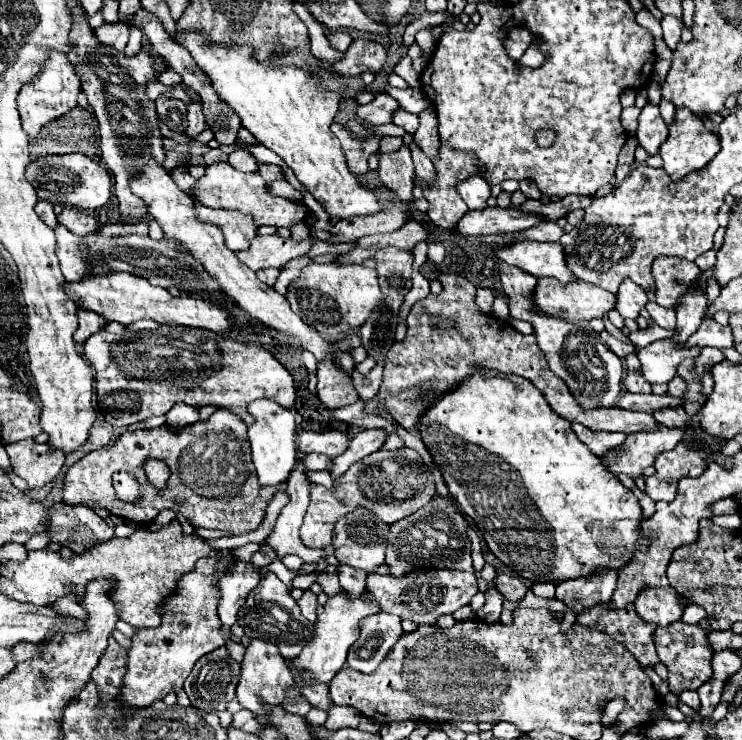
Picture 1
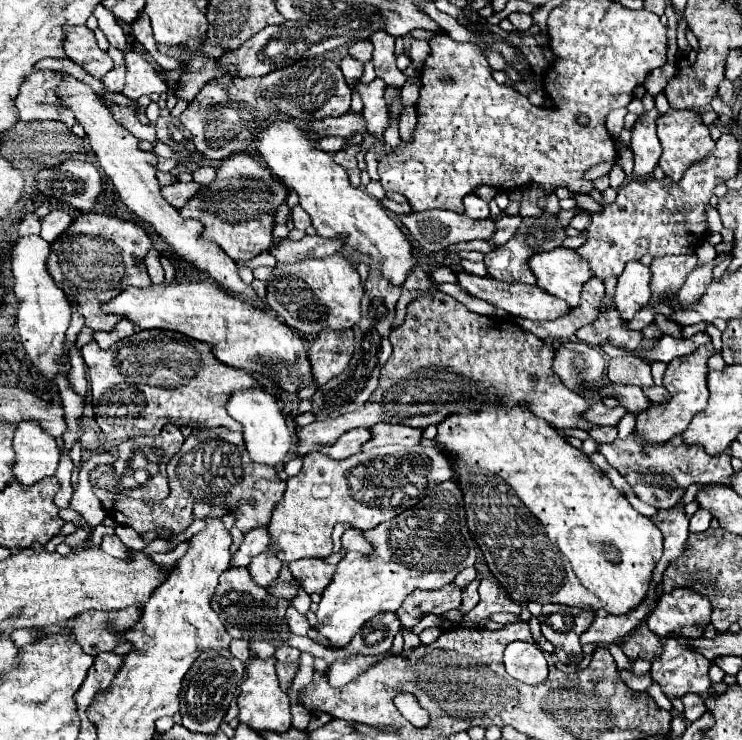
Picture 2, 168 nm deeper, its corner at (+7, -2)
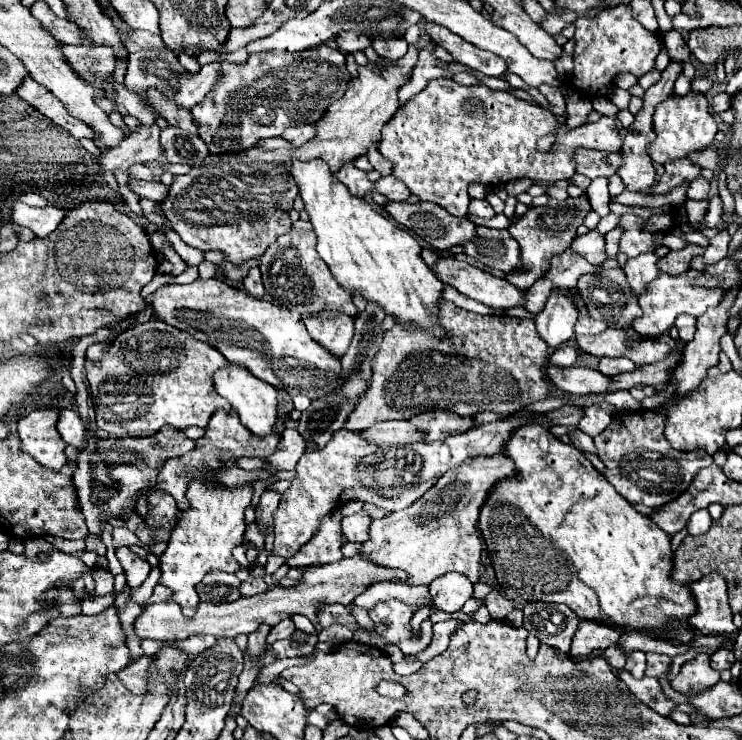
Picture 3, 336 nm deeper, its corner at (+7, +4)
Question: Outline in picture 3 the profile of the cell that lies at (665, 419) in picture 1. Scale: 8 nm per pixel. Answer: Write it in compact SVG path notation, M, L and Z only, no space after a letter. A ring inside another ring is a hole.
M547 366L545 376L549 382L563 390L565 394L591 394L591 392L605 392L611 386L611 378L603 376L599 370L591 368L559 368L559 366Z

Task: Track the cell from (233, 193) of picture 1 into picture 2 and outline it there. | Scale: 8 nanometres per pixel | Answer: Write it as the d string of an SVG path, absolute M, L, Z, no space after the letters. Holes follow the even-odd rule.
M175 182L175 184L171 184L171 186L163 186L163 188L161 188L161 194L163 194L163 198L165 198L171 206L183 208L199 190L201 190L201 184L197 184L197 182L187 182L187 184Z

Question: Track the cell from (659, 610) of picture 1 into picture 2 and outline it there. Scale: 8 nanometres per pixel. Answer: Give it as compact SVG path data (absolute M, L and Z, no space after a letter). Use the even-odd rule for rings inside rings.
M677 588L659 596L655 610L647 616L647 626L661 638L669 632L681 634L685 628L687 636L699 638L709 618L711 604L705 596L689 588Z

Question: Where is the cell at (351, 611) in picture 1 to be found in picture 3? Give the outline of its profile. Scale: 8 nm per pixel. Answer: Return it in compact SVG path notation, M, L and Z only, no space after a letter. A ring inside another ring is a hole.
M503 452L493 456L477 456L461 466L449 470L439 482L413 506L391 512L371 524L371 540L363 542L363 554L375 564L401 568L409 572L407 584L429 586L435 578L447 572L465 574L473 584L479 582L479 558L483 550L483 536L477 528L481 506L489 498L489 490L505 478L517 476L509 456Z

